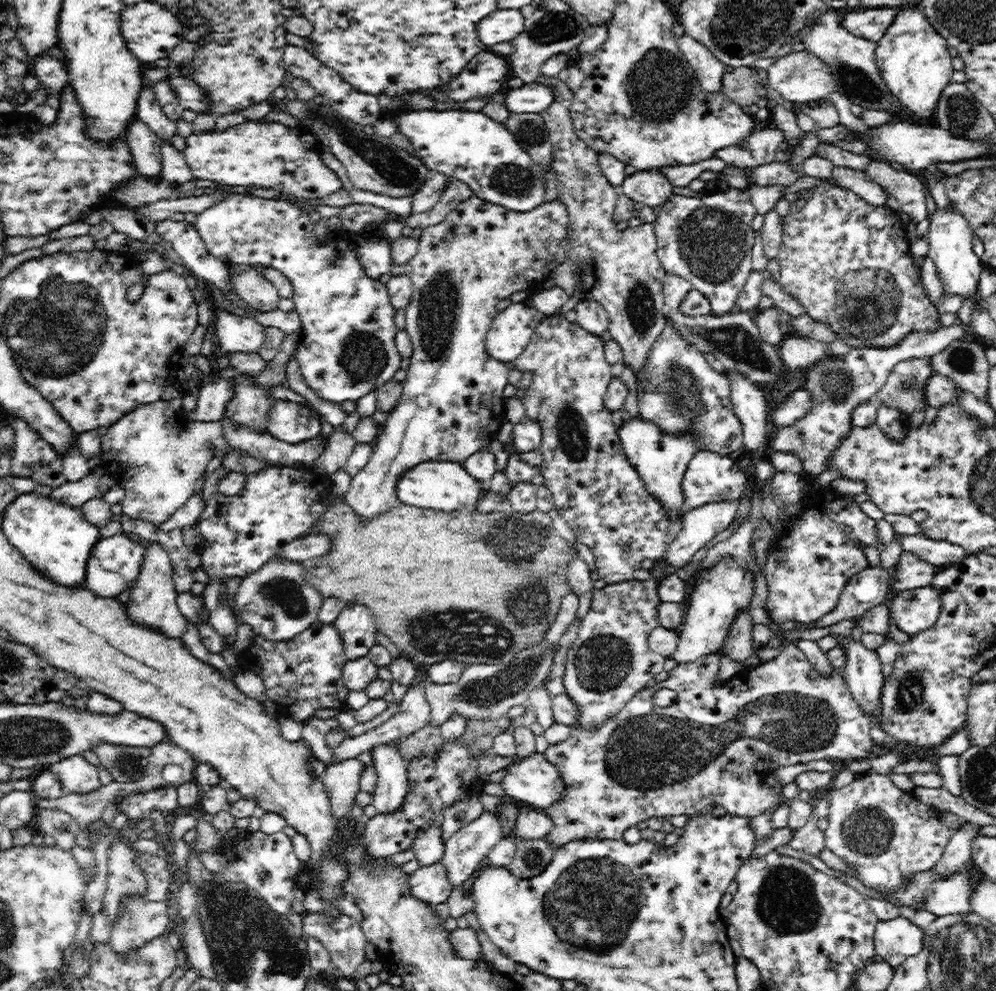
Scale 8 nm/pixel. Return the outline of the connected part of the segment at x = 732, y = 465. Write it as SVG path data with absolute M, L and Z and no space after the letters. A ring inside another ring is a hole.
M699 450L688 462L682 480L685 502L688 508L696 509L710 502L732 502L741 499L749 488L744 472L738 467L736 457L720 456L708 450Z

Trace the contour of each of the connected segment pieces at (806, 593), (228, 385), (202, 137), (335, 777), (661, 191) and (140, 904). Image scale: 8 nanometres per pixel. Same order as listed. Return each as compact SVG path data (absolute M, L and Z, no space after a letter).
M830 486L816 494L806 491L800 502L802 514L786 519L783 530L770 545L765 577L768 588L767 614L776 624L784 620L812 623L832 612L848 580L870 567L862 544L880 544L877 521L867 516L856 500L838 494Z
M232 378L218 379L203 384L200 388L196 408L186 412L187 418L192 421L218 421L224 419L226 402L232 400Z
M246 120L242 124L238 124L232 127L229 127L223 131L218 130L210 130L199 133L193 133L185 138L186 148L182 151L186 160L186 163L191 168L191 174L194 179L200 180L212 180L212 182L218 182L218 184L223 184L223 186L253 186L253 188L274 188L274 190L278 190L281 194L290 194L290 196L296 196L296 198L302 198L302 200L314 200L315 199L323 199L325 196L329 194L338 192L340 188L342 188L342 182L338 180L338 176L320 160L320 154L318 154L318 148L323 148L318 146L318 142L316 137L312 135L312 133L306 131L306 128L302 129L300 132L296 132L296 130L292 130L292 128L288 128L288 126L284 126L284 124L280 124L280 122L271 121L248 121Z
M346 759L329 766L321 777L327 790L332 816L344 822L352 816L352 803L360 792L360 777L365 770L365 763L358 759Z
M644 170L636 171L622 180L622 184L618 191L622 191L624 195L634 199L634 202L644 202L644 204L654 208L655 206L664 204L672 195L672 183L668 181L668 177L662 171L651 171L650 173Z
M131 900L126 906L128 913L111 926L111 949L118 954L138 950L146 942L167 935L170 926L169 906L165 901Z

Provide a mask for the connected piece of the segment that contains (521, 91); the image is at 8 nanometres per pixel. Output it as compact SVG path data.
M512 83L505 88L506 100L503 102L509 112L518 114L534 113L540 114L542 110L546 110L550 106L550 102L554 102L555 90L545 86L544 84L531 83L517 87Z

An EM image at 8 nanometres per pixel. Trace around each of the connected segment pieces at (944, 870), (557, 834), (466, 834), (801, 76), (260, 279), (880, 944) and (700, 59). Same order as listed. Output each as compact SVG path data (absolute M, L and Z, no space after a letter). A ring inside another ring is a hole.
M965 822L953 832L940 860L932 870L937 880L946 880L952 874L959 873L966 864L970 864L972 841L979 835L979 830L980 826Z
M789 641L782 645L780 656L776 656L768 662L761 662L757 666L745 667L739 674L730 679L720 682L715 679L718 674L721 653L708 654L698 657L692 662L677 663L677 665L669 672L666 680L656 682L651 688L640 690L636 696L626 703L616 713L614 712L608 719L601 724L580 724L580 726L572 726L570 738L552 744L545 750L545 755L551 764L556 766L561 780L564 783L564 790L561 797L557 799L552 806L545 807L543 812L553 822L553 829L545 836L545 840L555 849L563 848L568 842L586 841L586 840L620 840L624 836L624 832L632 826L636 826L642 820L654 818L654 816L671 817L682 816L685 814L690 818L698 814L704 806L722 806L728 811L728 815L741 816L746 818L754 818L764 814L769 808L772 808L778 802L778 795L774 788L765 788L764 792L750 792L750 800L748 800L748 762L750 762L750 770L754 774L760 774L760 764L768 764L768 770L773 773L784 766L803 764L804 762L815 762L817 760L829 761L846 761L864 759L870 752L872 746L875 745L872 736L870 736L870 721L867 714L860 708L860 705L853 699L852 693L848 692L843 673L835 670L832 674L818 674L815 667L804 658L798 658L800 654L799 648L792 648L793 642ZM661 688L670 688L676 690L678 698L672 706L668 708L660 708L651 700L651 696L655 690Z
M490 811L445 840L446 848L441 862L446 867L447 879L453 888L462 886L502 839L500 821Z
M806 50L776 58L776 62L769 66L767 72L771 88L784 100L790 100L792 103L806 104L806 102L820 101L837 91L836 78L830 73L829 67Z
M250 267L238 275L229 273L228 279L232 283L230 291L249 307L262 312L278 309L281 300L278 290L260 273L260 269Z
M900 915L897 918L879 921L875 930L875 949L878 960L884 959L893 968L906 958L922 950L924 930Z
M687 35L678 39L679 48L684 59L690 63L702 91L706 93L723 93L723 77L726 65L719 62L706 46Z

